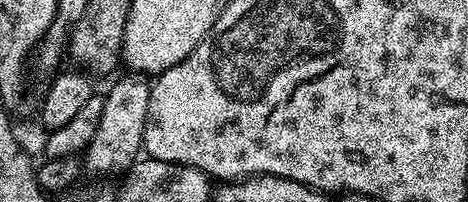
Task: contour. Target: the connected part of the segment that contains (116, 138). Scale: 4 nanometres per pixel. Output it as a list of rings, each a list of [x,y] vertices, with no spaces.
[[[143,76],[116,77],[108,94],[102,95],[101,124],[85,151],[85,170],[91,174],[122,175],[140,157],[145,136],[145,116],[149,112],[151,82]]]

